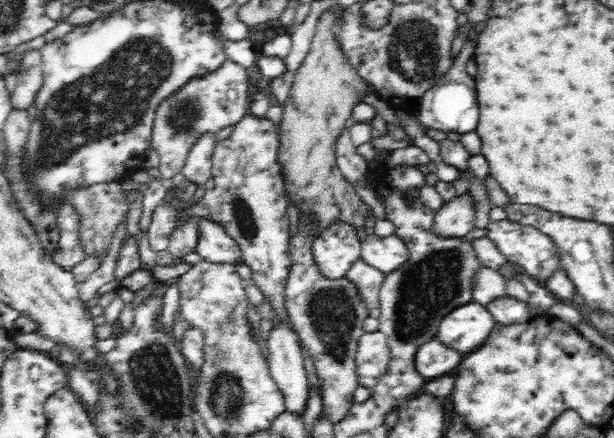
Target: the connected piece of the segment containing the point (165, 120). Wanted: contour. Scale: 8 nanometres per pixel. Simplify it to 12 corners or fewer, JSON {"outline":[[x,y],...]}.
{"outline":[[229,58],[161,103],[151,148],[169,184],[204,132],[247,116],[248,72]]}

